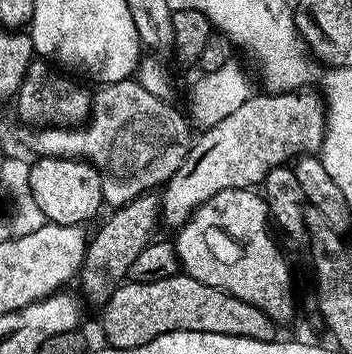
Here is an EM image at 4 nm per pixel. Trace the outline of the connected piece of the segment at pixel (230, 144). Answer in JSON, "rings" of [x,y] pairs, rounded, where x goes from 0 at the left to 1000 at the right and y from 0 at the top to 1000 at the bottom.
{"rings":[[[881,254],[764,266],[773,268],[719,263],[688,305],[665,305],[642,339],[577,370],[568,393],[537,410],[523,460],[477,506],[463,528],[466,559],[460,548],[449,571],[472,636],[509,644],[543,616],[560,582],[619,542],[736,528],[781,469],[810,466],[832,441],[861,432],[864,418],[906,421],[926,333],[918,280]]]}

